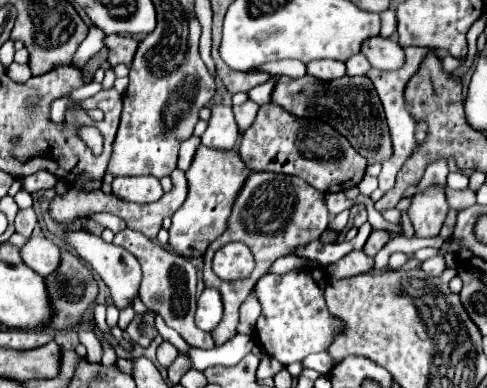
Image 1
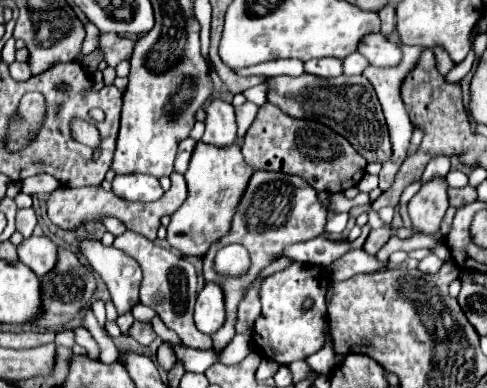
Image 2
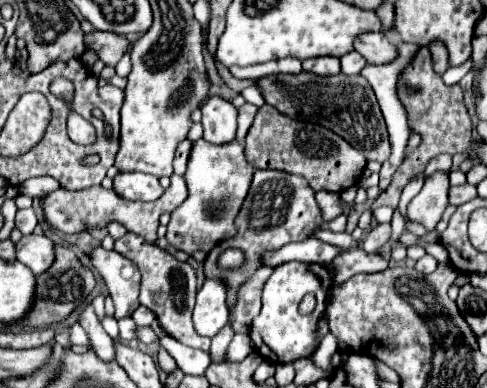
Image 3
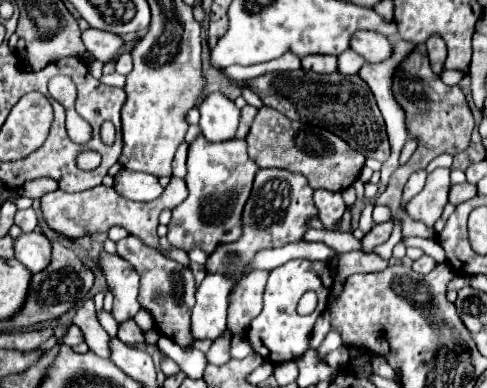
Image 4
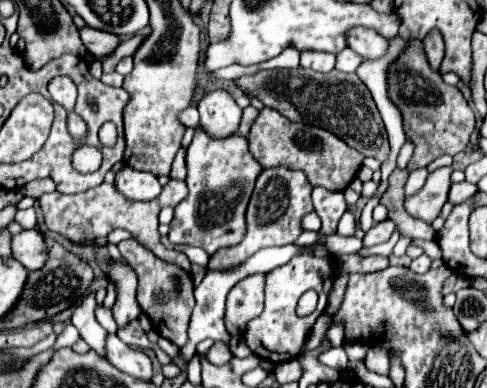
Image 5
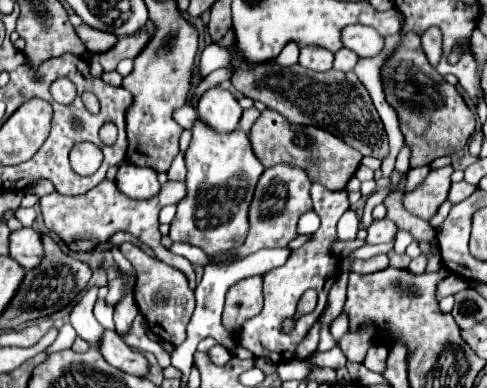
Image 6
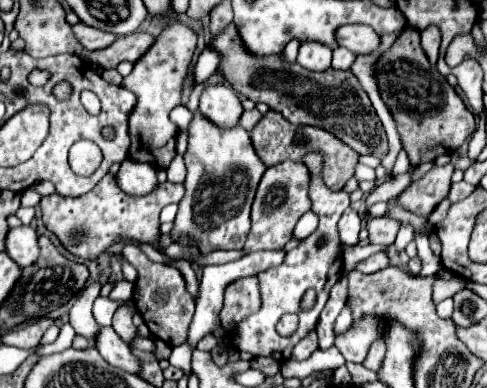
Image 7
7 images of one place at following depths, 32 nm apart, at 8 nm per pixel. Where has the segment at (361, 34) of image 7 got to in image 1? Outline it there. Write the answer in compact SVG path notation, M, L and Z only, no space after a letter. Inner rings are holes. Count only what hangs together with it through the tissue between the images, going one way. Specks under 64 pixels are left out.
M372 36L364 40L360 52L368 58L368 62L374 68L380 70L396 70L400 64L404 64L404 50L398 42L382 36Z

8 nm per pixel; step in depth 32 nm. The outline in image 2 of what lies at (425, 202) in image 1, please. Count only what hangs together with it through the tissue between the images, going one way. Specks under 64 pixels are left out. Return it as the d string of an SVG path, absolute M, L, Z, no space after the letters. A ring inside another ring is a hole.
M432 178L422 190L408 202L408 214L416 228L424 234L438 232L438 226L448 208L448 182L446 178Z

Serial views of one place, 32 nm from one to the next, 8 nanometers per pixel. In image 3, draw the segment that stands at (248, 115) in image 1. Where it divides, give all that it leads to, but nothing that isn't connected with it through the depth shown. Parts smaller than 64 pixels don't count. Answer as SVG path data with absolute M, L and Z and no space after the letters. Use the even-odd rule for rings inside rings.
M244 104L238 110L238 134L236 134L236 140L244 142L244 138L248 134L248 128L252 126L252 120L254 120L256 112L258 112L258 108L254 104Z

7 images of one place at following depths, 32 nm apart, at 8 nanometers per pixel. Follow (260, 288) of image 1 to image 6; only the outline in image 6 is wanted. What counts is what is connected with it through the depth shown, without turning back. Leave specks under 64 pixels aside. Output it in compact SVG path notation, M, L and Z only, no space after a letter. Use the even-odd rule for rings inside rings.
M314 182L310 188L310 198L314 202L314 212L318 212L320 216L320 228L314 232L314 236L310 238L310 242L306 242L304 246L296 248L294 252L290 252L290 258L286 260L284 266L274 268L270 272L266 272L262 276L262 292L264 292L264 308L258 316L252 316L244 322L242 330L240 330L240 346L250 350L256 358L258 356L266 356L272 358L274 362L286 362L292 358L292 352L296 350L296 344L308 334L308 330L312 328L312 324L318 320L318 314L322 314L326 300L328 300L328 292L332 288L332 284L338 278L340 272L340 258L332 252L332 244L336 242L336 224L340 220L340 216L348 210L350 202L348 202L348 194L344 190L340 192L332 192L328 188L324 188L322 184ZM314 288L318 292L318 304L310 314L304 314L298 318L296 328L288 334L280 332L280 322L288 316L294 316L296 306L300 296L308 290Z

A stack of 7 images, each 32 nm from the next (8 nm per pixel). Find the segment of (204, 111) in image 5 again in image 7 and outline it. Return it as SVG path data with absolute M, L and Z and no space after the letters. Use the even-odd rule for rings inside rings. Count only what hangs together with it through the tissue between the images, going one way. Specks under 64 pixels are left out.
M218 82L202 90L200 112L204 112L204 116L208 116L214 124L220 124L222 128L232 128L238 124L244 108L238 94L230 86Z

